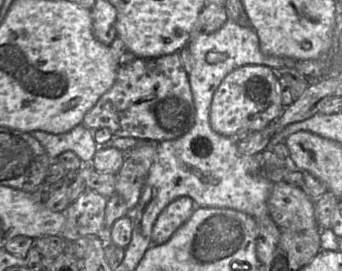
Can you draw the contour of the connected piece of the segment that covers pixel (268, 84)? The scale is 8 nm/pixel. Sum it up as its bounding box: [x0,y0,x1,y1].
[210,65,283,137]

